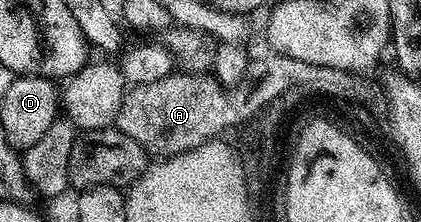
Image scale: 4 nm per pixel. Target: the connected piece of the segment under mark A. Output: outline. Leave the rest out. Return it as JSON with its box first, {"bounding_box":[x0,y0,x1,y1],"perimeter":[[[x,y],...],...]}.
{"bounding_box":[115,70,242,158],"perimeter":[[[183,70],[173,71],[171,76],[158,78],[158,82],[146,82],[129,87],[116,115],[115,127],[122,134],[134,138],[149,157],[159,158],[165,152],[177,152],[216,132],[238,118],[242,111],[239,101],[228,100],[219,88],[209,80],[199,80]]]}

